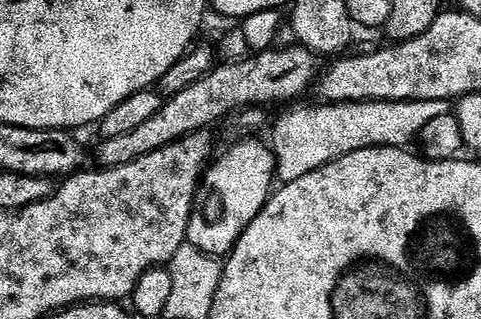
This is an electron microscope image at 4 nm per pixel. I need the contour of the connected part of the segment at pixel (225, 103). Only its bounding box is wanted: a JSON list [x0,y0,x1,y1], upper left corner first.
[97,44,319,168]

